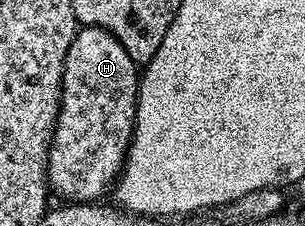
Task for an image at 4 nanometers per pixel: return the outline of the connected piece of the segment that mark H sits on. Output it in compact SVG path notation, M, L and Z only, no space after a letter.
M82 26L78 33L75 34L72 44L68 48L68 56L64 56L64 68L62 69L62 103L58 106L58 122L54 126L54 135L50 141L50 151L48 152L48 164L46 165L46 181L49 189L54 190L60 197L66 198L70 204L94 204L111 193L112 187L115 185L116 179L122 173L122 165L126 163L126 150L130 146L130 141L134 135L134 117L136 116L136 104L138 103L138 79L140 77L139 67L132 60L132 56L128 56L128 52L124 52L124 44L120 44L120 40L116 40L116 36L112 36L102 28L95 26Z

